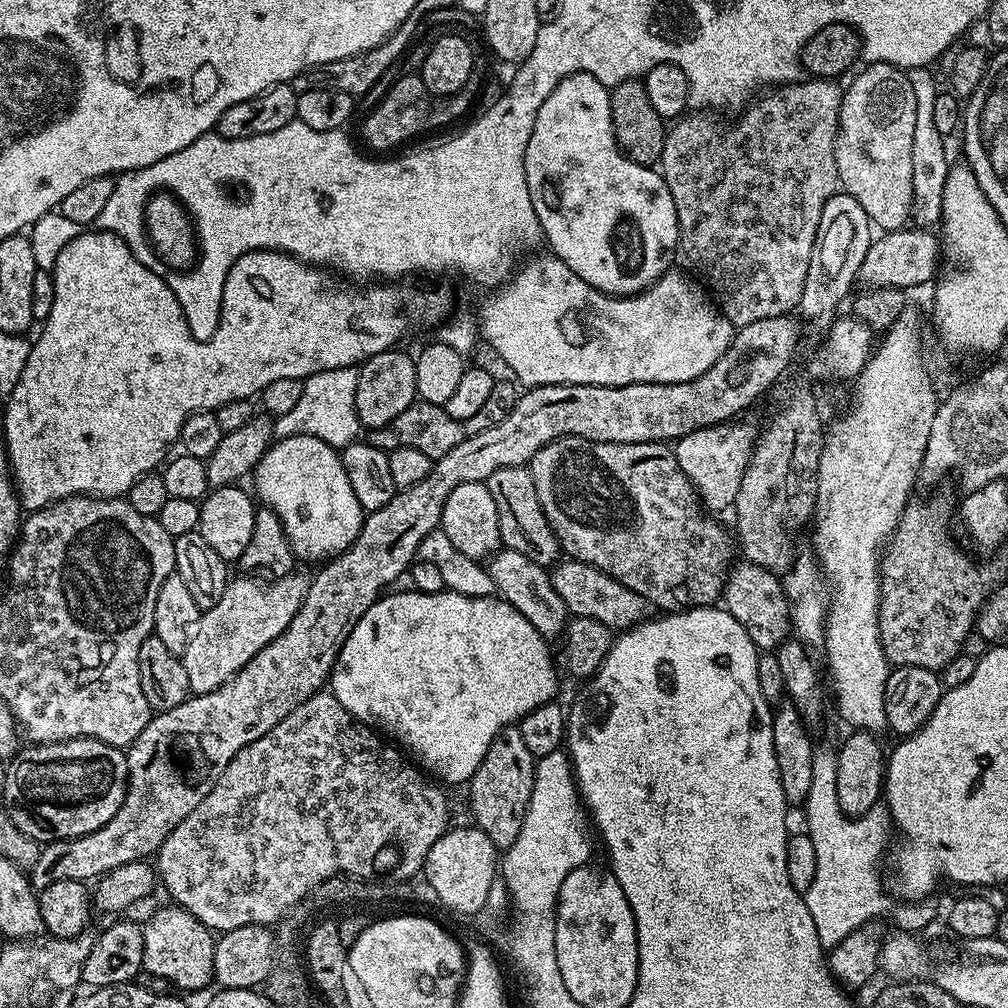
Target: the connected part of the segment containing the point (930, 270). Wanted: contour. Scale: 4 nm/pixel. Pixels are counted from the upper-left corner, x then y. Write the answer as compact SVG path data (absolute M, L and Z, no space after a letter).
M905 226L901 229L885 232L883 231L871 241L869 250L864 256L864 260L859 268L858 278L860 282L864 282L864 286L869 289L873 288L899 288L910 290L914 286L929 282L937 275L936 272L936 256L940 254L939 239L934 236L934 232L929 229L917 229Z

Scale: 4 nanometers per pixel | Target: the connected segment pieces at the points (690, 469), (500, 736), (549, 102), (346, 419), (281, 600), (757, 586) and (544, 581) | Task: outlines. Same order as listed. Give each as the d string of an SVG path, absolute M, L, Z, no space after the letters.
M731 420L694 430L674 444L678 466L684 471L693 488L698 490L703 507L710 508L708 510L712 512L726 507L729 509L735 503L742 474L755 448L757 429L754 430L752 425L740 421L742 420Z
M519 727L504 728L493 738L486 750L486 758L474 770L466 785L468 804L472 807L475 827L480 828L497 850L506 850L518 838L522 822L526 818L526 806L530 802L530 790L534 786L536 760L526 750Z
M575 72L562 78L562 82L554 86L550 98L546 98L542 106L538 106L538 118L534 118L534 130L530 134L530 142L526 142L524 165L530 202L534 202L534 214L538 214L543 239L546 244L548 240L549 246L552 247L549 248L551 255L566 262L566 266L570 266L570 270L574 270L578 278L590 282L590 286L594 286L599 292L605 292L607 296L634 296L637 292L649 288L663 272L669 271L671 264L668 263L672 260L672 252L674 256L680 242L678 216L674 214L674 200L670 198L670 190L659 171L655 167L631 160L616 140L610 114L610 92L602 82L598 82L598 78L594 78L589 72Z
M359 367L335 368L322 370L318 374L308 377L302 386L302 395L294 405L294 410L275 417L274 432L277 437L285 436L313 436L322 438L331 448L342 450L347 444L357 443L362 425L356 407L354 394L358 394Z
M299 570L287 572L275 578L257 578L251 574L240 574L229 579L226 590L214 606L203 609L194 626L190 626L190 638L182 659L186 666L186 678L190 678L189 693L201 696L222 687L226 681L254 654L258 654L278 634L290 626L302 598L306 598L310 580Z
M737 563L724 581L722 604L736 619L738 626L742 626L746 634L750 634L750 642L754 642L757 649L772 650L789 639L790 605L777 573L757 564Z
M501 547L499 552L490 557L486 567L496 592L507 604L514 606L514 610L518 610L522 618L534 626L534 630L538 630L545 638L565 635L570 613L562 598L558 598L558 590L554 590L549 569L545 565L530 562L530 558L526 558L526 554L518 554L518 550Z

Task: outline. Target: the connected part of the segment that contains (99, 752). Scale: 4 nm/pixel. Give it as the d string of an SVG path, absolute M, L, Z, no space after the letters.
M85 736L26 748L17 751L7 765L2 804L10 822L14 822L22 834L39 840L41 845L52 844L56 840L73 840L106 826L106 822L118 814L118 806L122 806L128 789L128 757L125 749Z

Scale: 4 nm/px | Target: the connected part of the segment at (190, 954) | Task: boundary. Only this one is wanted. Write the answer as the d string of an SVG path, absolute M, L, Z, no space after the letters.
M171 906L160 908L148 921L143 921L144 930L144 966L143 971L157 976L160 980L169 980L176 988L185 988L196 992L207 984L213 983L214 950L216 940L212 929L207 928L194 914L184 908Z

